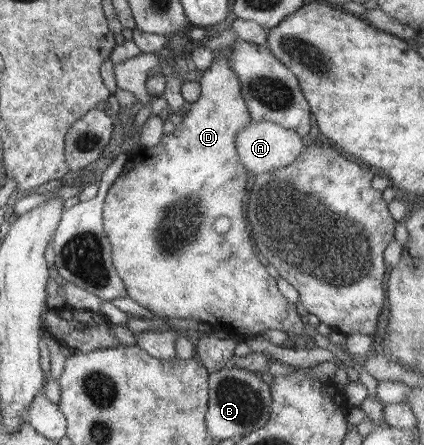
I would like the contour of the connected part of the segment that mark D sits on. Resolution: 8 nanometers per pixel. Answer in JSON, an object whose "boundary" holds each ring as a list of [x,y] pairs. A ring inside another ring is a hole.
{"boundary":[[[219,52],[214,53],[212,63],[203,70],[197,83],[200,95],[184,113],[180,125],[170,134],[162,135],[156,145],[140,147],[128,155],[121,173],[106,192],[102,223],[110,243],[111,263],[124,284],[126,295],[158,317],[198,320],[208,324],[210,329],[242,340],[261,335],[268,329],[298,336],[302,334],[304,320],[278,291],[274,278],[258,263],[254,243],[246,233],[242,197],[247,169],[236,153],[236,132],[244,128],[251,117],[242,99],[238,78],[228,66],[226,56]],[[218,215],[230,219],[230,229],[224,237],[216,235],[212,229],[212,221]],[[222,243],[230,250],[226,260],[214,255],[214,251],[220,253],[218,247]]]}

